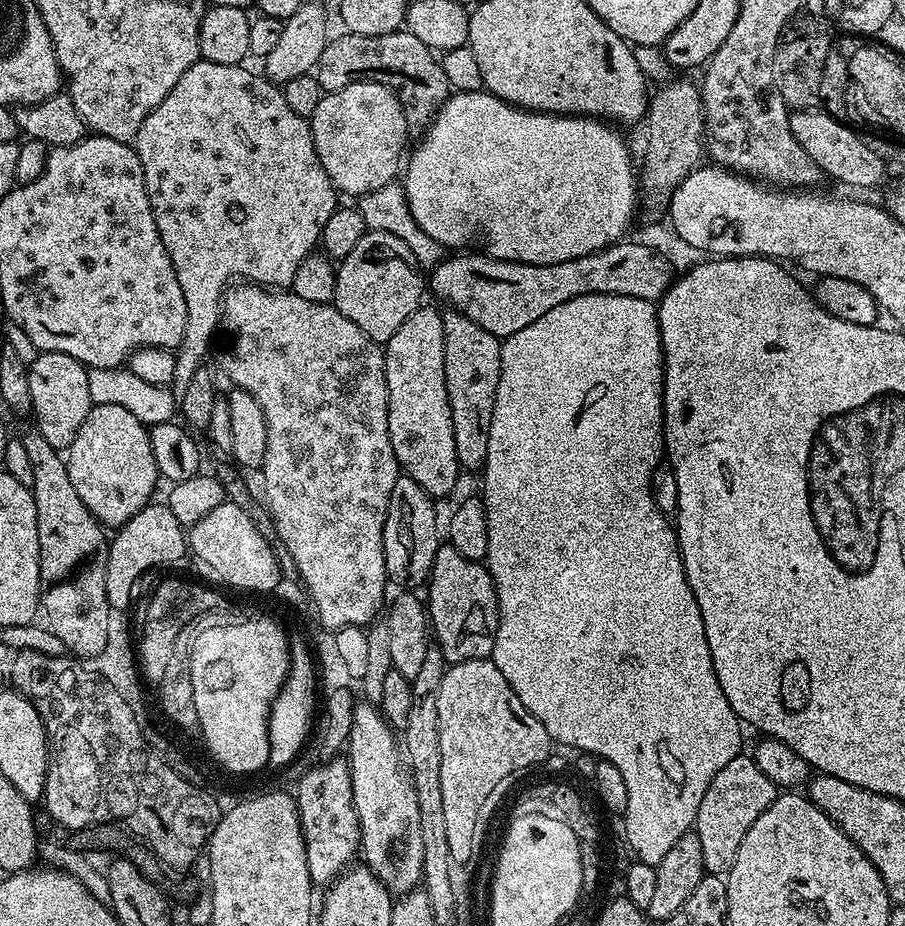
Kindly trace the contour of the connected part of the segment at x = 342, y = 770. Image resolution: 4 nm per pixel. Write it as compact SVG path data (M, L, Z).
M333 758L317 763L317 768L312 768L300 781L296 784L296 792L294 791L294 799L296 801L296 809L300 815L300 825L302 826L302 834L304 835L304 845L306 846L306 866L310 870L310 878L313 885L327 886L340 875L341 871L353 863L352 855L357 855L360 847L360 823L358 822L358 814L354 810L354 790L352 789L352 779L350 778L350 766L347 759Z

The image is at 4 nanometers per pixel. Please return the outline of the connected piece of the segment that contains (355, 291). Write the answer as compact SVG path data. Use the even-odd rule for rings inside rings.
M367 231L358 241L358 246L346 254L344 260L339 261L336 268L336 295L334 306L362 334L366 334L375 344L381 346L388 343L388 339L414 314L416 308L421 307L420 300L426 296L426 280L420 277L422 267L415 260L410 247L394 234Z

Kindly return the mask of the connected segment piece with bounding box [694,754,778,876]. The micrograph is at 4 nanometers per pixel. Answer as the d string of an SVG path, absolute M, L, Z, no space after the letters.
M748 754L734 757L714 774L710 786L706 786L706 794L702 794L702 806L698 806L694 825L698 842L702 842L702 862L707 875L724 876L732 869L734 858L738 858L738 846L742 846L742 838L746 838L746 830L758 822L758 814L767 810L777 795L776 784L758 770Z

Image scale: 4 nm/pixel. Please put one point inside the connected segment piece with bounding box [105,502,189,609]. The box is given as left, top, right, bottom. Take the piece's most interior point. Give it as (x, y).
(153, 537)

